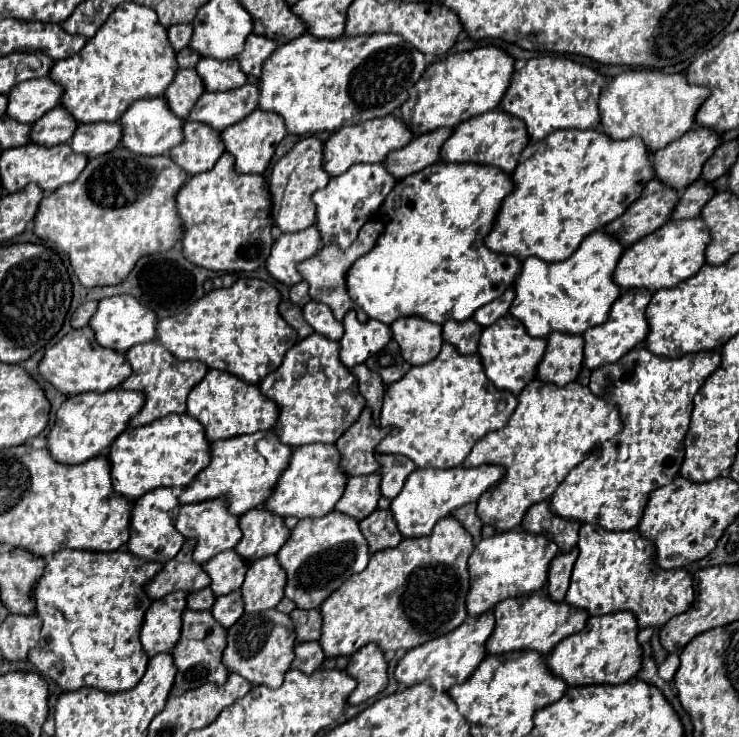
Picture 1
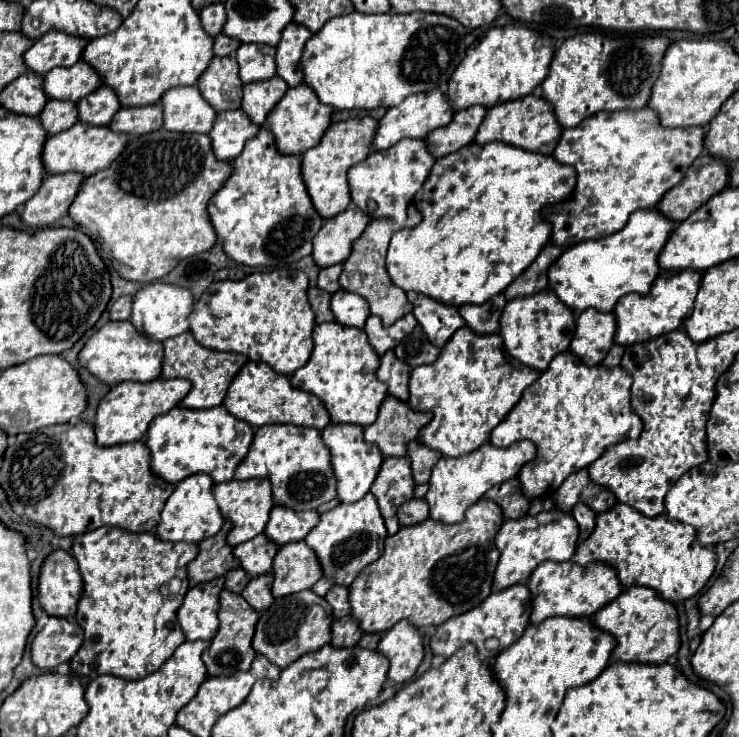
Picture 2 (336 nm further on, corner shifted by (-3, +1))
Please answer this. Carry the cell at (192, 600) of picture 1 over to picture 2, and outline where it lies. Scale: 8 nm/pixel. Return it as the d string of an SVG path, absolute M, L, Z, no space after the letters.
M241 568L229 570L229 572L225 574L225 590L231 590L231 592L235 592L235 594L243 592L243 588L247 586L247 582L249 582L249 576L247 576Z

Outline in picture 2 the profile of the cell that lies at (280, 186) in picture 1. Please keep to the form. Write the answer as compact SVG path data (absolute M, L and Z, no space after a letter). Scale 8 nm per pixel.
M369 116L361 120L345 120L339 124L331 124L323 134L321 142L301 156L301 178L321 218L333 218L349 206L351 196L349 196L349 184L347 184L347 170L353 164L367 158L375 128L377 128L377 120Z

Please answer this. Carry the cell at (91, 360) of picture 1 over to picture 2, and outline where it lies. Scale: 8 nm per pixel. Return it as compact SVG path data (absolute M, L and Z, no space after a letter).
M129 320L125 322L107 322L99 328L83 346L77 356L79 364L87 368L93 376L107 384L119 384L123 380L137 380L149 382L159 378L161 374L161 360L163 360L163 344L153 342L139 334Z

